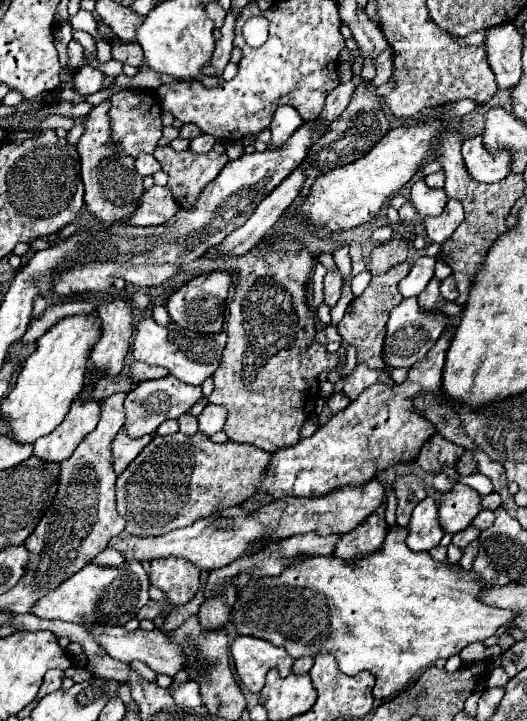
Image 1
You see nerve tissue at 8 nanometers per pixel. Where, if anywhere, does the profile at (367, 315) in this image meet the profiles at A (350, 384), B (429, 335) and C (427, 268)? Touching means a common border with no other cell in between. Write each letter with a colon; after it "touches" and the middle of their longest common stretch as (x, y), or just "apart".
A: touches (371, 367)
B: touches (384, 333)
C: touches (400, 281)

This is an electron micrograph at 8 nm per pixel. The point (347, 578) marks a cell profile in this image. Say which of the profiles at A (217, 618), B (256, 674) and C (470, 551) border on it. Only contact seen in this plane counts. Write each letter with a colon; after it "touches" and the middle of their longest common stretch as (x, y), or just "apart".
A: touches (232, 607)
B: touches (270, 642)
C: touches (463, 567)

